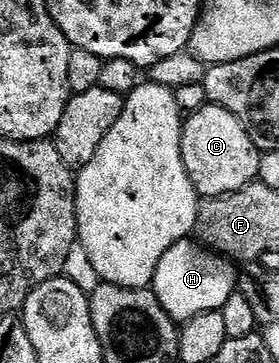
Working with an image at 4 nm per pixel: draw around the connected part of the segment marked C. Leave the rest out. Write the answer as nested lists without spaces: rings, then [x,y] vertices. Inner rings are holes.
[[[208,104],[202,110],[191,113],[184,122],[184,134],[180,141],[184,147],[184,165],[188,167],[188,176],[192,179],[197,193],[201,197],[228,196],[253,183],[260,175],[261,149],[244,121],[238,119],[230,110],[217,104]]]

